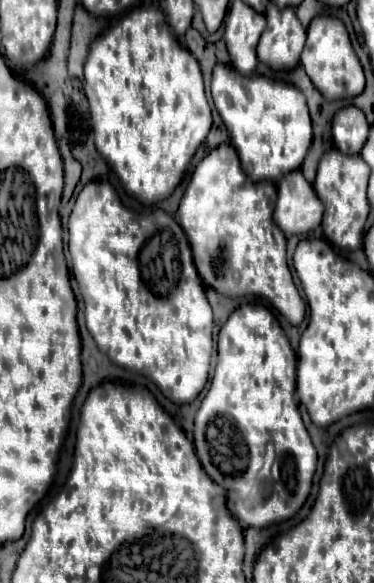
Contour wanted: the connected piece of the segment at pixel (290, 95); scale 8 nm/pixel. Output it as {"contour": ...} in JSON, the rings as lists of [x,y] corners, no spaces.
{"contour":[[[216,64],[212,98],[248,178],[278,182],[288,170],[300,168],[312,142],[310,112],[300,88],[266,76],[246,78],[234,66]]]}

